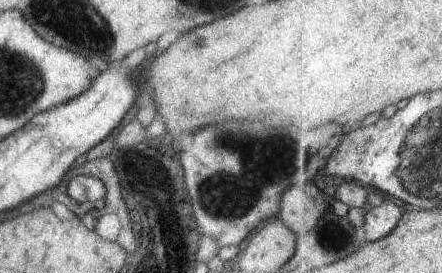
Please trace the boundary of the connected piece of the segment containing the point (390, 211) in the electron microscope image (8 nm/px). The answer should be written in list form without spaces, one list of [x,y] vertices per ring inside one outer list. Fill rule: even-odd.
[[[385,200],[378,207],[372,208],[368,212],[367,222],[364,227],[366,241],[374,242],[386,237],[386,235],[390,235],[400,225],[405,212],[406,209],[390,200]]]

